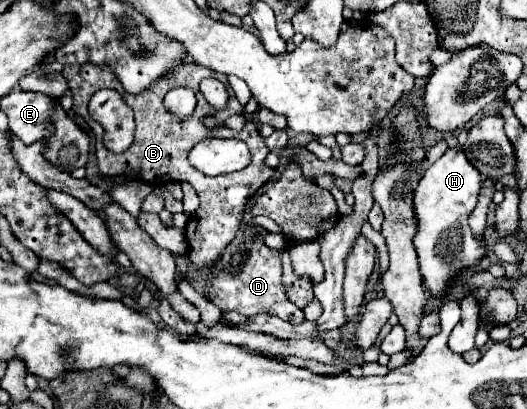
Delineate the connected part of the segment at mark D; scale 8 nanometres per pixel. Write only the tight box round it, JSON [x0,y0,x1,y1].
[206,241,304,325]

